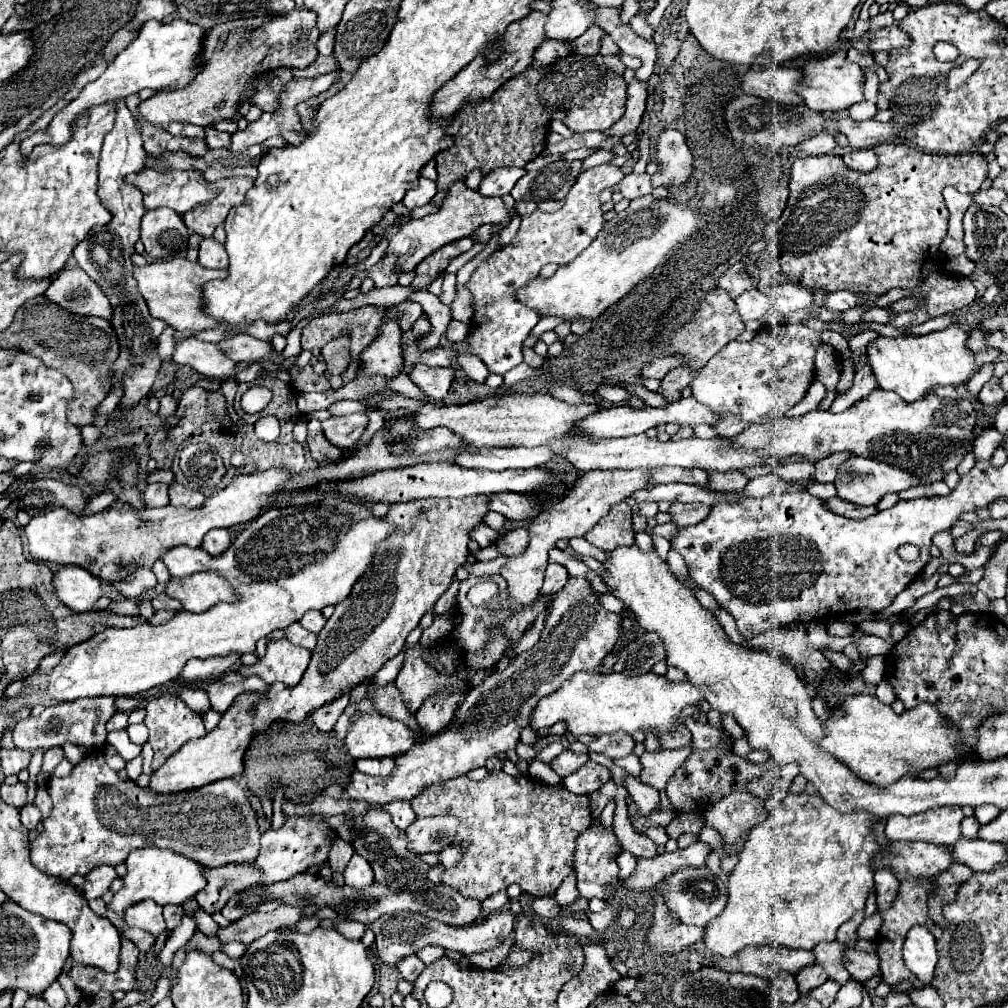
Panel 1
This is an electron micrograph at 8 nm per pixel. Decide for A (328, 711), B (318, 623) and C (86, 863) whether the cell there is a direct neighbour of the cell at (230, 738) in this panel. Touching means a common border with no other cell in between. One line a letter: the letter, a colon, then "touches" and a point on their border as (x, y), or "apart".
A: touches (330, 702)
B: touches (322, 627)
C: touches (193, 788)

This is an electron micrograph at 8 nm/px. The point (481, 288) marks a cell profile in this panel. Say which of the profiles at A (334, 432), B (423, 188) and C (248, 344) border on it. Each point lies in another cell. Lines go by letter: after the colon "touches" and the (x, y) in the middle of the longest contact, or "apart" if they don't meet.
A: apart
B: apart
C: apart

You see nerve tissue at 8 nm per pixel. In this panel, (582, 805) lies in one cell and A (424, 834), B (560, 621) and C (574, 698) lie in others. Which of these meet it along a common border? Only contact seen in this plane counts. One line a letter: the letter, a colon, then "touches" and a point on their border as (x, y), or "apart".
A: touches (445, 815)
B: touches (437, 783)
C: apart

